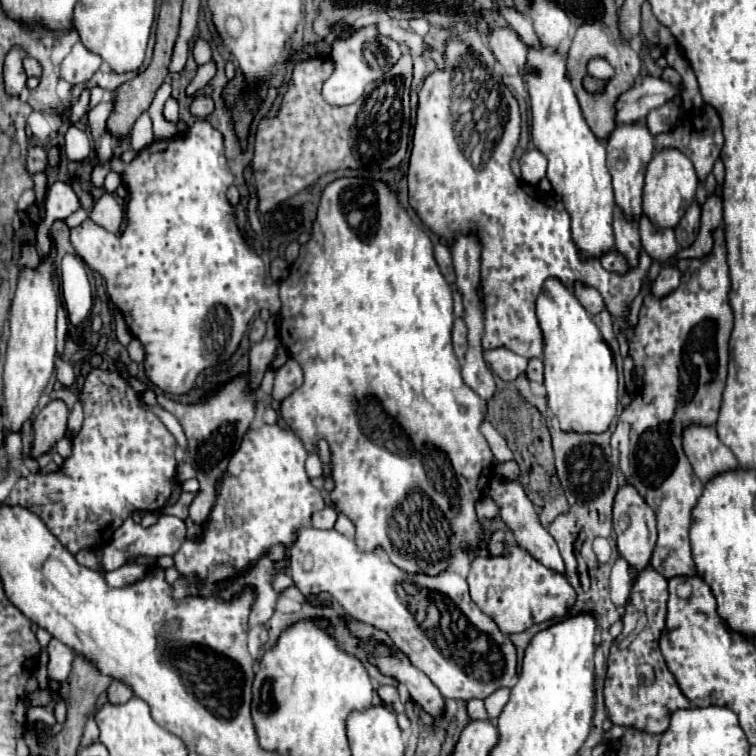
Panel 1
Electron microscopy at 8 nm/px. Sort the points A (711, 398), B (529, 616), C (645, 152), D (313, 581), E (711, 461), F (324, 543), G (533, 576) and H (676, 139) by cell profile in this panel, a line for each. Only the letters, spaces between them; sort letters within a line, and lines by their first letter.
A
B G
C
D F
E
H

